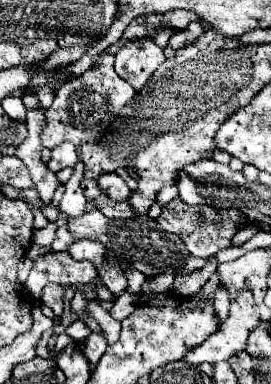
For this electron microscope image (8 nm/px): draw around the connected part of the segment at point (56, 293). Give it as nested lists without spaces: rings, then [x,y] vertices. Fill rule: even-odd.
[[[45,285],[41,303],[47,305],[55,315],[63,315],[63,293],[65,289],[61,285]]]

